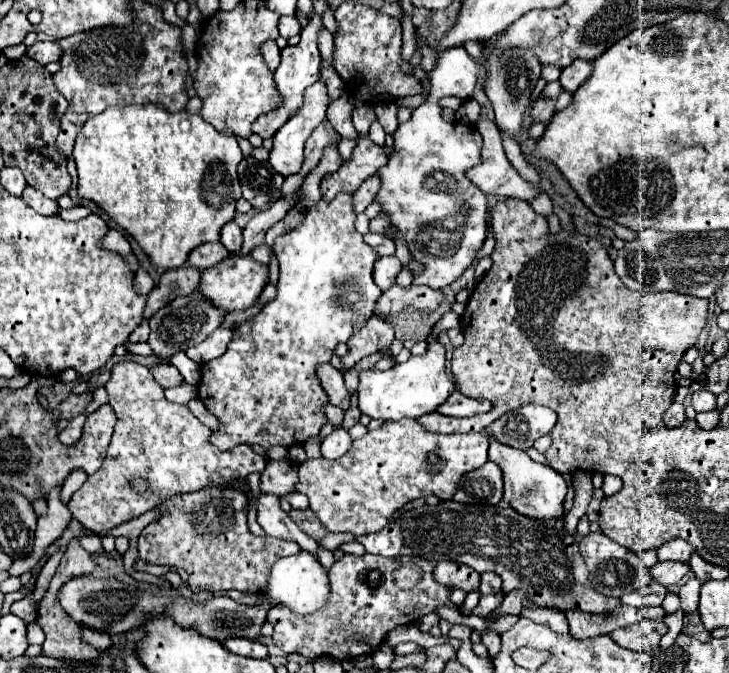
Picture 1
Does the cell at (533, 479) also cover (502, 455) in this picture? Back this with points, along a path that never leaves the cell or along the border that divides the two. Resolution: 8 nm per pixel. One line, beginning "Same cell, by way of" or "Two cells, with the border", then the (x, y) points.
Same cell, by way of (517, 467)

